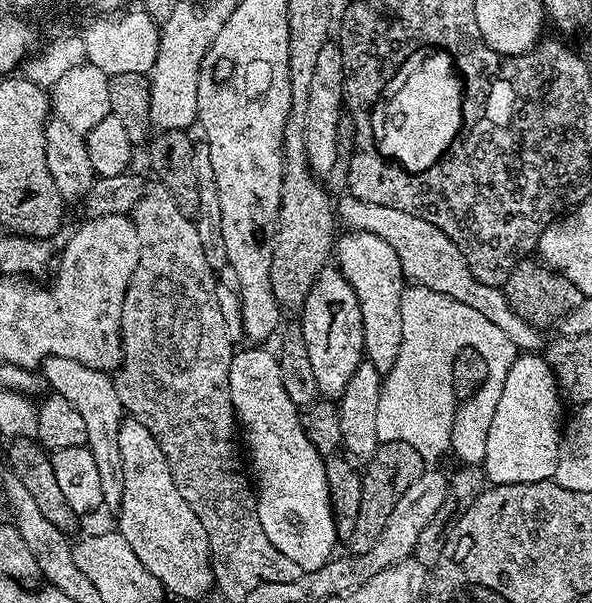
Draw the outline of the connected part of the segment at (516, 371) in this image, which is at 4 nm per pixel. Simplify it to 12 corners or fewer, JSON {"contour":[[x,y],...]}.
{"contour":[[518,354],[487,433],[490,484],[556,476],[557,376]]}

